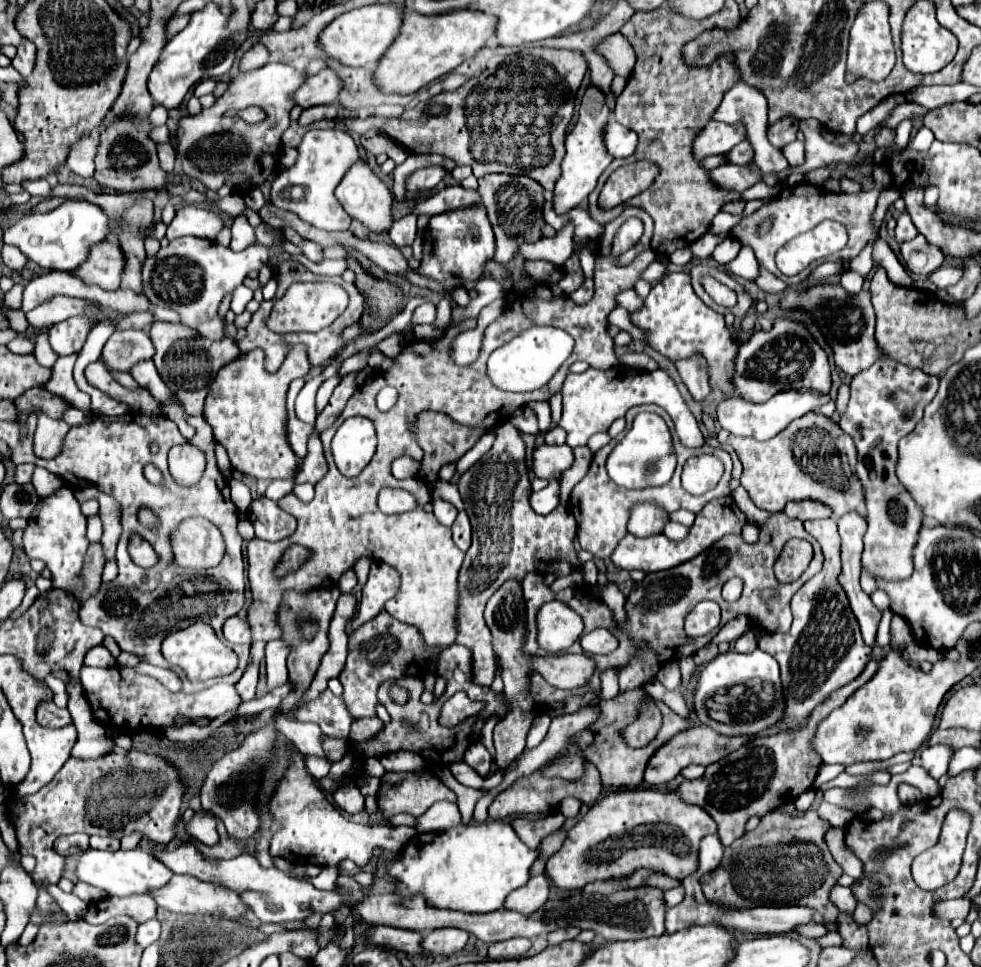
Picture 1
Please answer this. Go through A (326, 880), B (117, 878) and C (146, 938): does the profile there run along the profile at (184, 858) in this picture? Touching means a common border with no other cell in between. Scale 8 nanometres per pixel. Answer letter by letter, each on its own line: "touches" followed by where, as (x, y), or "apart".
A: touches (318, 888)
B: touches (163, 863)
C: apart

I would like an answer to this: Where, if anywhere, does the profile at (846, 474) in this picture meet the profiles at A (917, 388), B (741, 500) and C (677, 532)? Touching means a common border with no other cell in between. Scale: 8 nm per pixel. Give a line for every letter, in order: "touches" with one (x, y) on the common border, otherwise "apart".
A: touches (855, 465)
B: touches (753, 501)
C: apart

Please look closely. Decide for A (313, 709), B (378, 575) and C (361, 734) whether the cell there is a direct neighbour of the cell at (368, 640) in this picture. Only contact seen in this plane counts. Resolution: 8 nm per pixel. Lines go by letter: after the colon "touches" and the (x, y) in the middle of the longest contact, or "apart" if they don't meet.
A: touches (347, 707)
B: touches (359, 627)
C: touches (365, 716)

